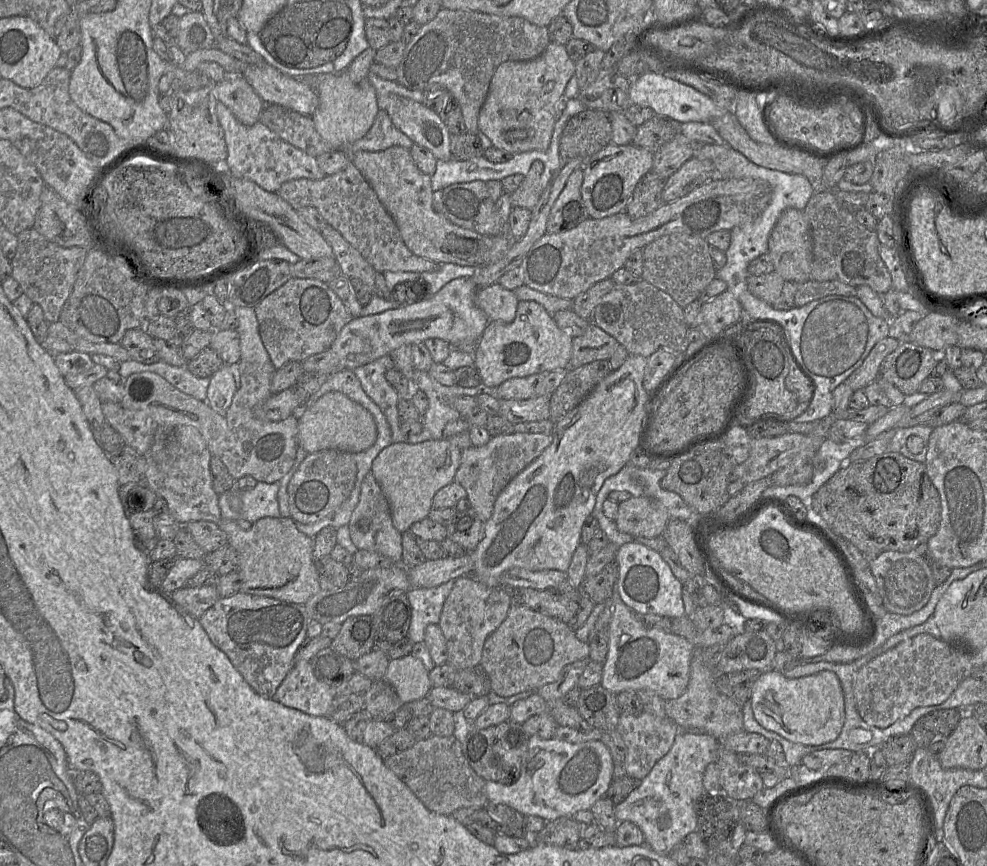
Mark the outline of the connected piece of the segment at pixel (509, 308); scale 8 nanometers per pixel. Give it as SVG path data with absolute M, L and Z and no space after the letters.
M498 282L478 289L475 296L476 306L486 314L489 321L512 322L518 302L514 292L504 288Z

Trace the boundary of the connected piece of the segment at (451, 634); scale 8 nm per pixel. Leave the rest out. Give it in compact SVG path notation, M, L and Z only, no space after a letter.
M473 575L455 579L454 587L444 602L438 623L446 640L446 663L457 670L480 664L486 639L507 617L511 605L511 589L488 587Z

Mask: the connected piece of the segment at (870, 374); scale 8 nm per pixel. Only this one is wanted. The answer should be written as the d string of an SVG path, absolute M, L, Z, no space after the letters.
M887 336L878 341L863 363L844 381L853 391L864 389L880 375L880 366L885 357L900 344L896 338Z

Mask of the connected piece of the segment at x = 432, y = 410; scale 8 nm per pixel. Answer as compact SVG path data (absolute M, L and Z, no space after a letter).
M415 369L414 382L418 389L426 394L429 401L427 411L422 416L422 424L423 428L430 432L431 440L442 439L446 424L461 417L460 413L452 407L454 398L462 395L489 394L500 400L496 390L497 387L488 387L483 383L475 387L462 387L457 384L444 386L426 371Z

